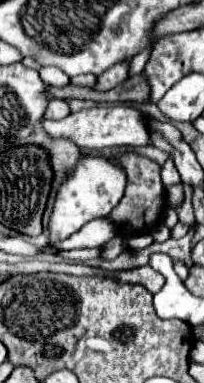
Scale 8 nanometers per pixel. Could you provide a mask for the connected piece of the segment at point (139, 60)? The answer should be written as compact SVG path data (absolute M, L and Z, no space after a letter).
M148 45L148 49L144 49L144 53L138 53L138 55L134 57L130 75L136 75L136 73L142 73L142 71L144 71L144 65L146 65L146 61L148 61L148 53L150 53L150 51L152 51L152 45Z

